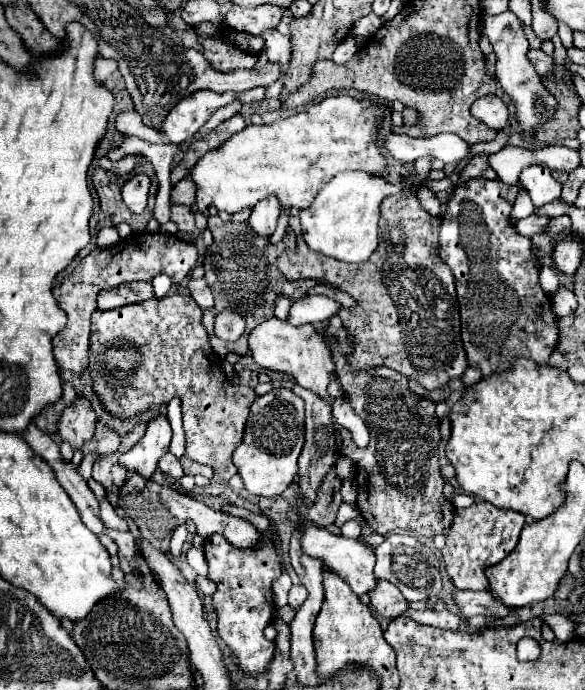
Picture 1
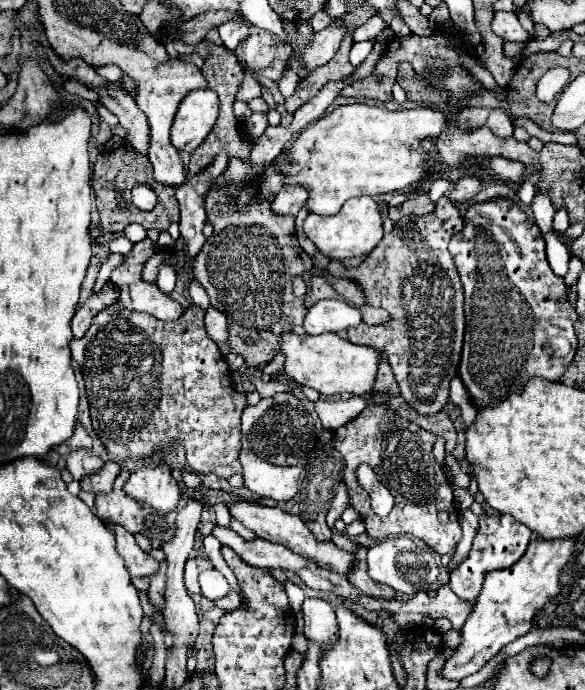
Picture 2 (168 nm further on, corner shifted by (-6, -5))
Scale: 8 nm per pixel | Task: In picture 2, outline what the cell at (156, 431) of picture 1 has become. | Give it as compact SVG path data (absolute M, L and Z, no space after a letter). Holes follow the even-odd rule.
M166 463L138 469L130 475L124 491L140 505L148 505L162 515L174 511L180 501L180 487L170 475L170 467Z

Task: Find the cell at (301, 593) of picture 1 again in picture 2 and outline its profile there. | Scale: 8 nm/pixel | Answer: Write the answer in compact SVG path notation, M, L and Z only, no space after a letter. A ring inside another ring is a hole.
M304 599L304 629L302 635L308 641L320 645L322 651L330 651L336 645L336 615L334 607L322 599Z

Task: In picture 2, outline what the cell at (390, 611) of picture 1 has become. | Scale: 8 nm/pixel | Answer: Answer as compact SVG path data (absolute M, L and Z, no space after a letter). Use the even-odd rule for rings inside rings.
M358 545L356 551L352 553L354 555L354 565L352 565L352 571L348 571L348 581L358 587L362 593L366 595L372 595L372 597L384 597L384 599L394 599L396 597L396 591L392 591L392 587L388 585L380 585L376 581L372 581L366 573L366 551L368 547L364 545Z

